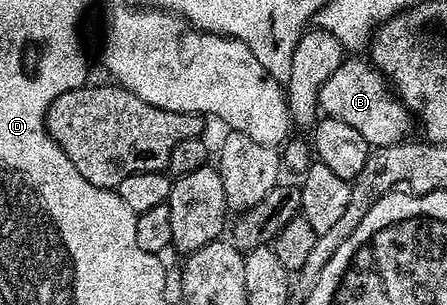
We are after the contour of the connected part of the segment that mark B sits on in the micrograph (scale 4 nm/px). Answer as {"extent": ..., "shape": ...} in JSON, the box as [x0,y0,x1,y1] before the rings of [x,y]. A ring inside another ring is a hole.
{"extent":[319,58,413,149],"shape":[[[346,58],[337,70],[334,70],[330,78],[322,84],[319,90],[319,106],[324,116],[338,118],[348,126],[362,134],[369,147],[373,149],[403,143],[409,132],[413,119],[407,108],[401,103],[399,97],[388,87],[387,80],[377,69],[369,63],[363,64],[360,58]]]}

